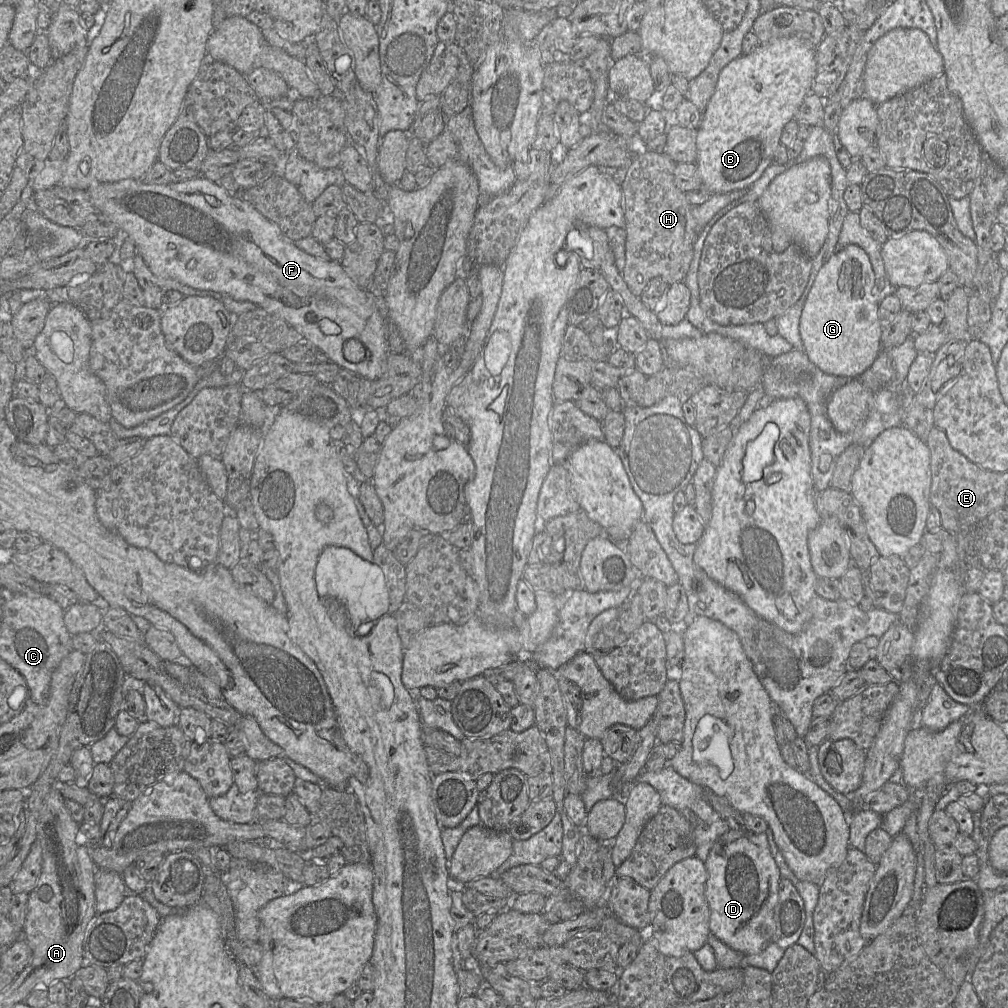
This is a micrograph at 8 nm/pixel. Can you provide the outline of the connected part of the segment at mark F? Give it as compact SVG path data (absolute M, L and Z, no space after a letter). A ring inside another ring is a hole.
M200 175L179 183L167 185L146 184L142 180L124 179L113 183L100 183L86 190L97 210L127 233L152 272L176 280L198 290L227 294L237 301L250 301L268 313L283 319L308 345L323 351L329 360L361 378L376 380L387 369L390 354L387 327L371 293L361 289L345 272L341 262L322 261L299 249L288 239L278 225L264 217L251 204L233 198L219 182ZM314 313L317 322L328 319L341 329L337 335L326 335L318 323L310 323L306 316ZM351 338L358 339L366 348L362 362L352 363L343 355L343 345Z

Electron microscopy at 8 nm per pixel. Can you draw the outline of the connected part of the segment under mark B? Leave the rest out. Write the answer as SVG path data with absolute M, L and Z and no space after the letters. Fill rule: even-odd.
M782 37L770 40L768 43L760 44L750 54L741 55L727 64L719 74L715 92L711 96L705 111L702 114L701 122L697 128L696 149L697 158L696 165L699 170L702 185L712 194L726 193L733 190L743 190L757 181L764 170L774 162L773 155L780 144L780 137L783 127L787 122L794 118L795 113L799 109L806 94L811 91L812 81L816 74L815 61L816 47L809 42L798 37Z

